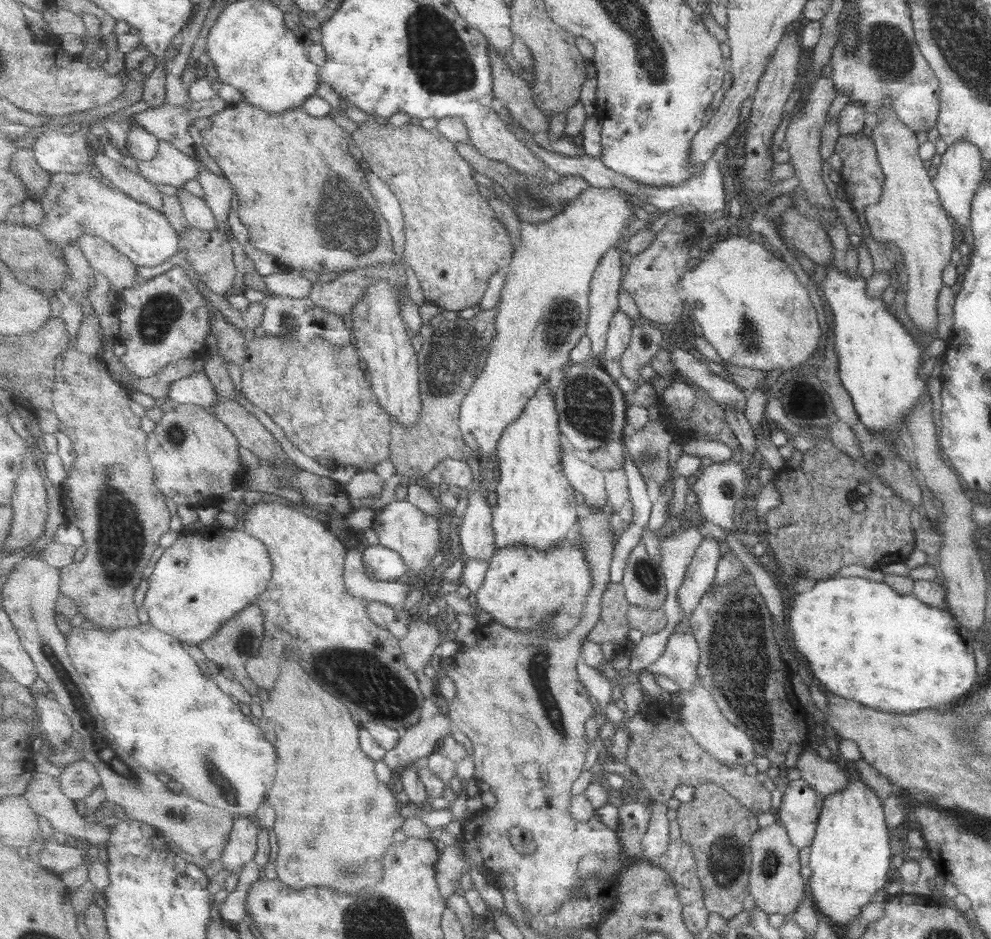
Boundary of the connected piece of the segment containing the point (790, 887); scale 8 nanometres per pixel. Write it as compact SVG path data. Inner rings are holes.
M780 822L772 823L766 827L758 827L751 835L751 867L749 870L749 894L755 900L755 906L767 914L792 915L796 907L807 893L806 881L800 875L800 853L796 846L790 843L787 830Z

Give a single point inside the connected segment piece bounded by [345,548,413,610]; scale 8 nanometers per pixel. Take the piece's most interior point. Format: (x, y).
(362, 583)

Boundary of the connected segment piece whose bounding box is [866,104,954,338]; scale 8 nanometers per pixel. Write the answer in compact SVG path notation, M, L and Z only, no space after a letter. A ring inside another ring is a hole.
M883 104L877 125L873 121L871 127L872 142L885 180L880 200L866 206L866 219L876 243L896 243L902 251L908 273L906 312L924 338L934 337L938 327L936 301L944 285L944 267L954 249L954 228L934 188L933 171L918 155L916 132L898 119L892 104Z

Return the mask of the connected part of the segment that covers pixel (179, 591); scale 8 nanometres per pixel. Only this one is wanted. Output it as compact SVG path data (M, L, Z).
M216 524L203 526L199 529L194 528L192 530L182 531L174 544L170 548L165 549L161 559L157 562L157 567L148 580L150 587L145 598L144 608L148 611L153 626L156 626L156 628L161 629L163 632L169 633L171 636L177 637L183 644L187 643L188 645L199 647L206 640L214 639L218 635L218 632L235 618L234 616L242 613L250 606L257 605L258 600L270 587L270 582L274 577L274 570L275 562L273 561L270 548L257 536L244 531L242 526L236 529L229 529L228 527Z

